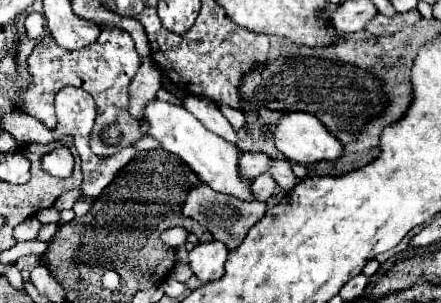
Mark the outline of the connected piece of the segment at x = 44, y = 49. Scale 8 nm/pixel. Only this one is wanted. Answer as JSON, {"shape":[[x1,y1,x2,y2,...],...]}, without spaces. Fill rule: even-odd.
{"shape":[[100,26,100,36,94,44,82,48,82,50,62,50,62,46,58,46,54,42,54,38,46,36,42,42,36,44,36,48,32,50,32,54,26,60,26,68,30,74,30,84,26,86,24,92,18,94,20,102,16,104,16,110,34,116,36,120,40,120,44,126,56,126,56,114,54,114,54,96,58,94,60,88,64,86,78,86,82,90,86,90,94,102,96,102,96,124,92,128,90,134,90,148,94,154,108,158,112,154,116,154,120,148,132,146,136,140,142,138,140,134,140,122,136,118,132,118,132,114,128,112,128,86,134,78,134,74,138,72,140,66,140,54,134,48,134,40,130,38,128,32,124,32,122,28,116,26],[110,124,118,124,124,138,118,146,106,146,102,142,102,138,98,136,100,128,110,126]]}

